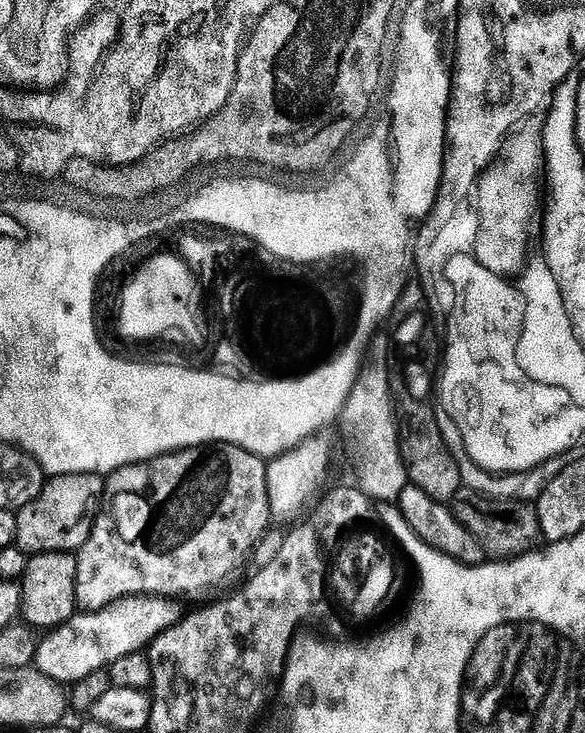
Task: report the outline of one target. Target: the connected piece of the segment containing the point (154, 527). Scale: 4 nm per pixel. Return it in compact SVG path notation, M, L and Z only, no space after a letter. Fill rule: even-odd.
M223 442L165 452L153 460L131 464L111 473L106 480L106 492L109 497L116 496L112 500L113 504L121 504L122 500L118 496L129 496L146 510L142 524L132 535L126 534L123 526L116 524L110 512L105 514L104 519L97 519L93 523L88 540L75 553L77 609L80 612L97 612L125 596L180 598L186 592L200 592L210 584L218 583L220 576L216 572L228 575L259 542L268 523L274 519L268 497L269 487L270 468L265 457L256 456L237 444ZM99 548L116 559L112 568L100 568L100 560L96 557Z

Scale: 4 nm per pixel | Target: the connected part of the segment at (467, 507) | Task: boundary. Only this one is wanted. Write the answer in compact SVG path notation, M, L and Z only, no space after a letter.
M461 487L450 505L453 514L478 538L485 557L492 562L517 560L541 547L542 533L539 514L531 503L518 500L490 500L486 496L477 496L466 487Z

